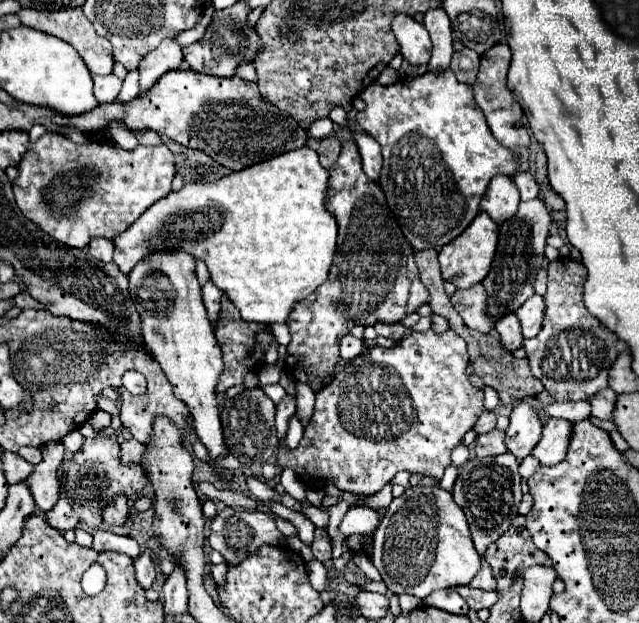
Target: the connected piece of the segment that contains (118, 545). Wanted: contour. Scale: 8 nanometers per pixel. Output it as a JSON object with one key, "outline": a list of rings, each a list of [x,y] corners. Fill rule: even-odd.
{"outline":[[[95,531],[93,533],[93,549],[95,551],[117,551],[117,553],[125,553],[131,559],[137,559],[141,555],[141,549],[137,545],[135,539],[131,537],[123,537],[123,535],[115,535],[109,531]]]}

